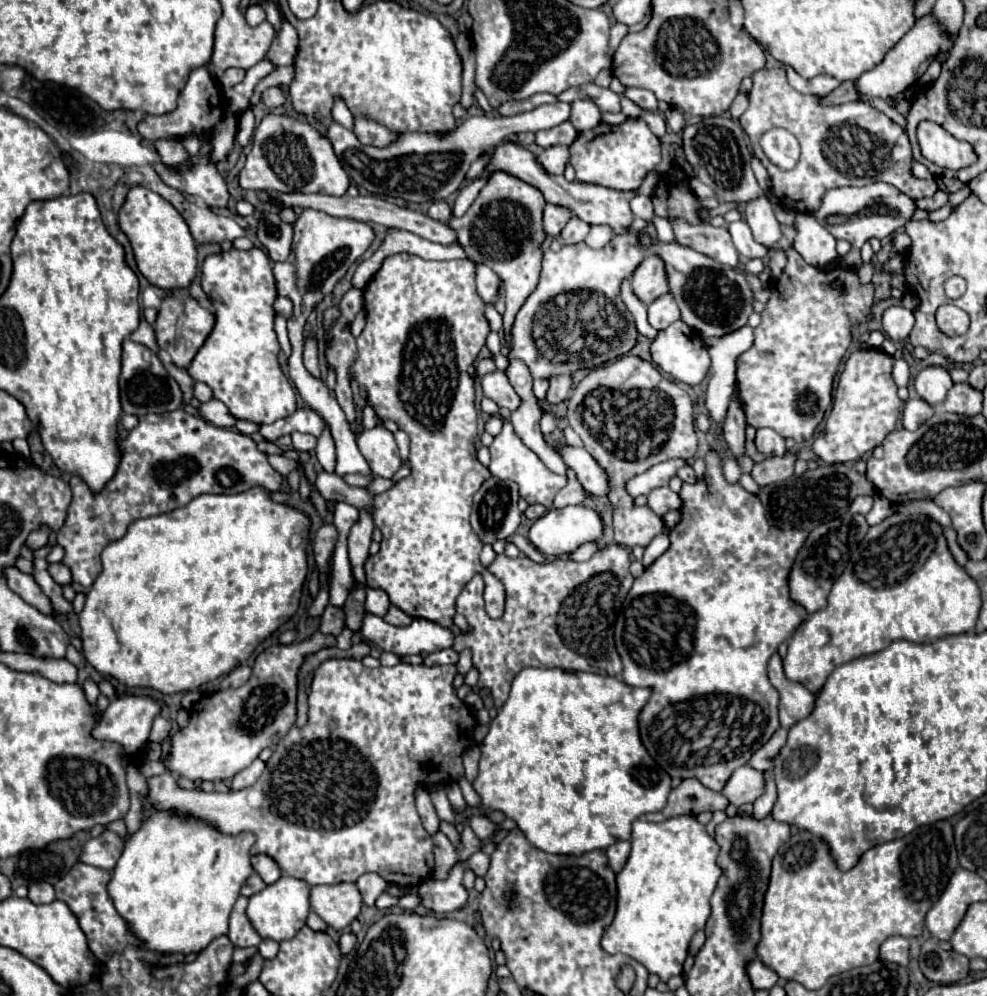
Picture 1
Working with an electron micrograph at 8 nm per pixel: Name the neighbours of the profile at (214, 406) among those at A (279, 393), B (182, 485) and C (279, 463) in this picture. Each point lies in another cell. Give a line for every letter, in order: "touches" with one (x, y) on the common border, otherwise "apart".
A: touches (226, 406)
B: touches (212, 423)
C: apart

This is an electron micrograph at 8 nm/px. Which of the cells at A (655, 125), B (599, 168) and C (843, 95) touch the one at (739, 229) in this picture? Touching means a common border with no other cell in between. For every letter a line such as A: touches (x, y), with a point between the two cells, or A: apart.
A: apart
B: apart
C: apart

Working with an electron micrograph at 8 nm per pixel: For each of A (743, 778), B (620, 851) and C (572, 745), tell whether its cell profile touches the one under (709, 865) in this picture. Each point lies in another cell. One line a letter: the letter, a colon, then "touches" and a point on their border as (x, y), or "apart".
A: apart
B: touches (627, 857)
C: touches (631, 826)

